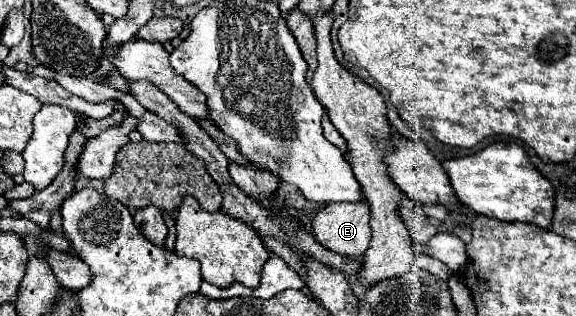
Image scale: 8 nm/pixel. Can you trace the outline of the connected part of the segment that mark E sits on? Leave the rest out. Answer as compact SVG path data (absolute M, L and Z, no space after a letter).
M336 202L336 204L326 204L314 218L314 238L328 250L340 254L340 256L352 256L358 258L368 250L368 242L372 238L370 230L370 208L368 202Z

